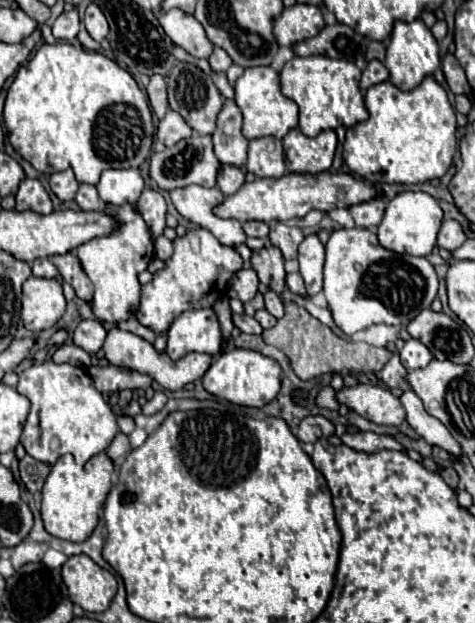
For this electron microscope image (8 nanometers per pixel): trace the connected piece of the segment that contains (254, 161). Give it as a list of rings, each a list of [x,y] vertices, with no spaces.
[[[274,136],[250,140],[246,168],[256,178],[280,178],[280,176],[284,176],[286,162],[284,162],[282,142],[276,140]]]

